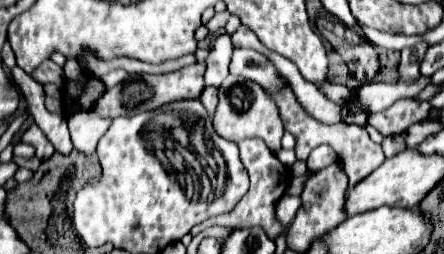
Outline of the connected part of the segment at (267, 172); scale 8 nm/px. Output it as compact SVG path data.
M247 138L239 142L239 152L241 152L241 162L251 178L251 188L247 190L247 194L243 196L243 200L239 200L239 204L225 214L219 214L215 218L209 218L201 224L197 224L195 228L191 228L191 236L201 234L205 228L209 226L233 226L233 228L247 228L247 226L261 226L269 238L275 238L283 226L275 220L275 204L277 200L283 196L287 182L289 182L289 172L287 168L277 160L277 156L263 144L263 140L259 138Z

